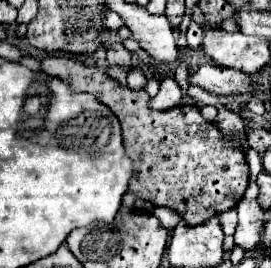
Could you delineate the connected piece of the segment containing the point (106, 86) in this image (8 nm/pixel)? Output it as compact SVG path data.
M56 54L42 58L42 70L74 86L74 90L92 92L110 106L122 124L124 148L134 162L130 194L148 200L154 206L176 210L190 226L202 224L212 216L236 206L248 186L248 164L244 150L232 138L226 138L216 122L208 122L198 106L182 104L168 110L150 108L146 90L118 86L106 70L90 66L74 54Z

